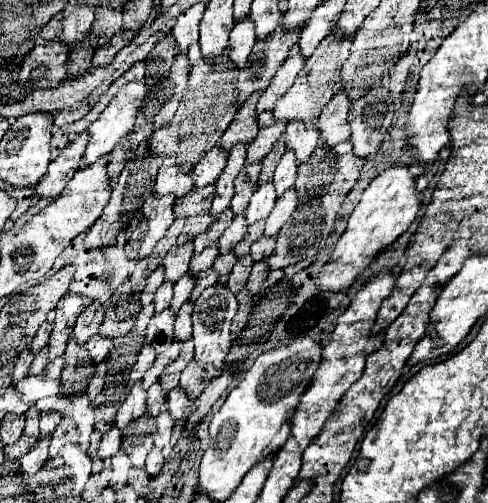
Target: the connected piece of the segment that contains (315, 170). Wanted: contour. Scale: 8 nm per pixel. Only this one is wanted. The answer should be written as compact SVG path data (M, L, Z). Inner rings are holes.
M318 145L316 151L310 155L310 159L298 167L298 177L296 177L296 189L300 195L298 207L292 213L290 221L280 229L274 251L292 253L292 251L296 251L296 245L308 245L308 241L312 241L312 239L328 239L334 231L338 211L344 203L344 197L358 181L358 175L360 175L360 169L364 163L366 163L366 159L362 159L354 153L338 155L334 149Z

